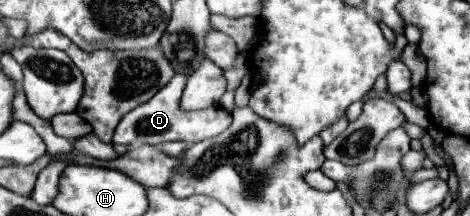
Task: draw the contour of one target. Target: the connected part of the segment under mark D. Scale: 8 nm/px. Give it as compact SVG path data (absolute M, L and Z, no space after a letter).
M175 74L171 78L171 82L167 86L163 86L151 100L133 108L131 112L127 112L115 130L113 142L127 144L127 146L143 146L143 144L157 146L163 142L181 140L181 142L193 144L193 142L201 142L201 140L207 140L211 136L221 134L231 124L231 114L223 106L209 106L209 108L191 110L191 112L183 110L179 106L179 100L181 100L185 82L187 82L185 74Z

